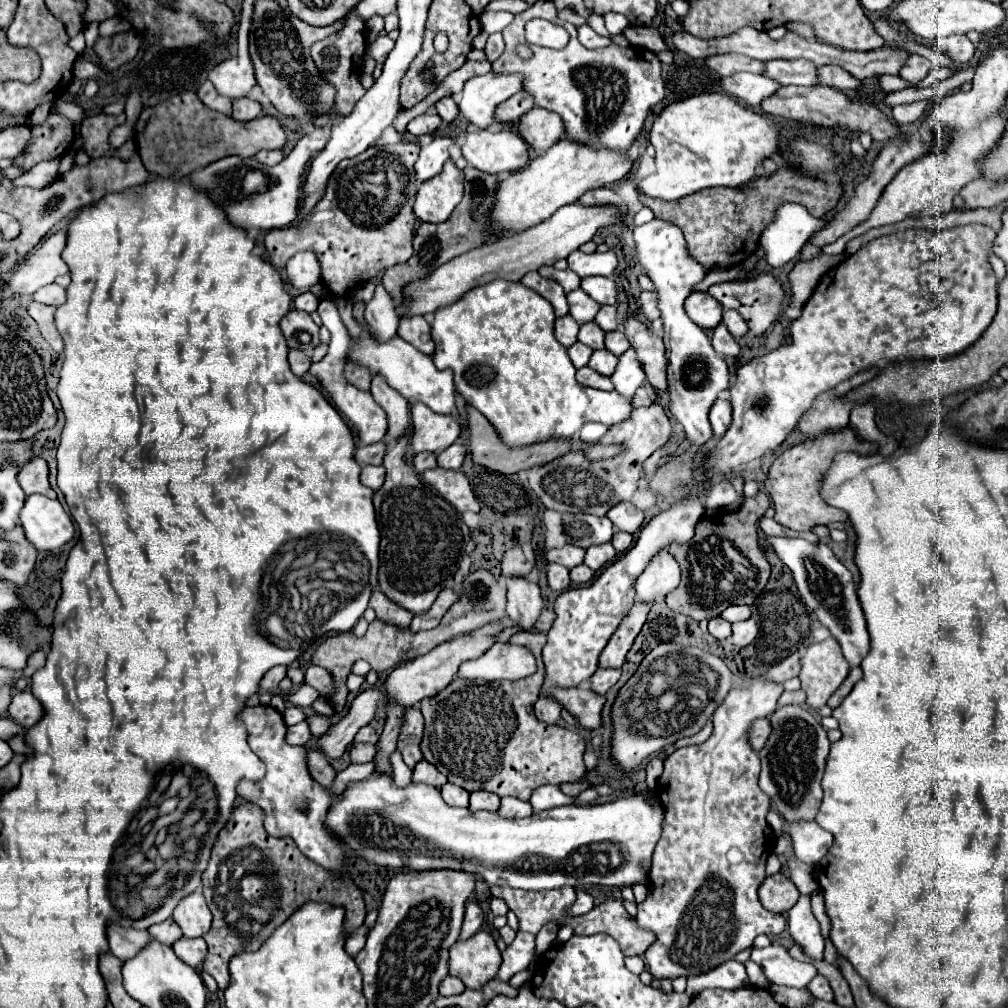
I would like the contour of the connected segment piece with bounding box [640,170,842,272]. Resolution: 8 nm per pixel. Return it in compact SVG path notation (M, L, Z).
M776 170L774 174L758 176L738 188L706 188L692 196L684 196L674 202L666 202L660 198L652 198L640 192L640 202L648 206L656 218L668 220L676 224L684 238L690 256L704 266L704 270L726 270L742 264L750 254L758 248L758 238L762 230L770 224L772 212L784 200L796 200L808 208L808 212L816 218L822 218L830 212L842 194L842 184L822 182L822 180L808 180L796 176L788 170Z

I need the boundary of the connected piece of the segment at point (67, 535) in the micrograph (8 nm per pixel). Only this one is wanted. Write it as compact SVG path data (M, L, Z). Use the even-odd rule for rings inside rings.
M42 494L26 498L20 522L36 550L56 550L74 536L74 524L64 506Z

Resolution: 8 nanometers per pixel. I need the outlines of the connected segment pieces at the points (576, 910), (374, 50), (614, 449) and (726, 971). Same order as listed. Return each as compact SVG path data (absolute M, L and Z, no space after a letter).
M576 890L576 894L578 894L578 898L576 898L576 902L572 904L572 910L568 910L568 912L572 912L572 916L574 916L574 914L580 916L580 914L590 912L592 906L594 906L592 896L590 896L586 890Z
M384 34L384 36L380 36L374 44L368 46L368 54L370 54L376 62L384 62L392 48L394 48L394 40L392 40L388 34Z
M586 444L582 448L584 456L594 462L594 460L606 460L606 458L614 458L624 450L622 444Z
M730 960L728 964L722 964L720 968L714 968L710 972L710 980L712 982L698 982L698 976L692 976L690 986L688 986L686 992L690 992L690 996L694 996L696 992L700 992L704 988L728 988L728 990L734 990L734 988L750 986L744 964L736 962L736 960Z

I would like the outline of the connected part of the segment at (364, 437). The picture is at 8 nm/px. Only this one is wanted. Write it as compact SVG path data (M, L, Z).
M320 300L320 306L316 310L322 318L322 324L330 330L330 344L328 344L328 354L310 366L310 374L314 378L320 380L322 388L328 392L330 400L334 402L334 406L352 422L352 426L356 428L358 432L358 440L362 446L366 444L374 444L374 442L380 442L386 432L388 432L388 416L384 412L384 408L380 408L376 404L376 400L372 398L370 392L364 392L364 390L358 390L356 386L352 386L346 378L344 378L344 364L346 364L346 356L348 356L348 348L350 348L350 336L346 332L346 326L338 314L338 308L334 306L334 302L330 300Z

